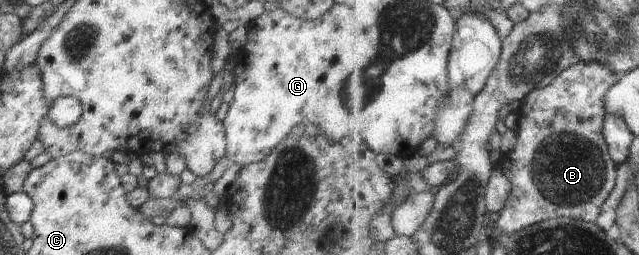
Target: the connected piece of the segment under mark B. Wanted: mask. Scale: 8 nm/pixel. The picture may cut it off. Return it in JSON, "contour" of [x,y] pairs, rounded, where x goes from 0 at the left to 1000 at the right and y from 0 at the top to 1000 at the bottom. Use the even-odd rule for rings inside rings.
{"contour":[[[903,243],[881,278],[869,325],[837,349],[820,392],[801,471],[809,529],[808,573],[782,624],[779,655],[803,718],[803,753],[776,882],[779,914],[795,922],[825,890],[869,855],[900,855],[934,875],[944,835],[944,804],[964,741],[970,647],[959,624],[955,569],[947,537],[950,420],[947,388],[953,357],[975,298],[959,263],[944,247]]]}

